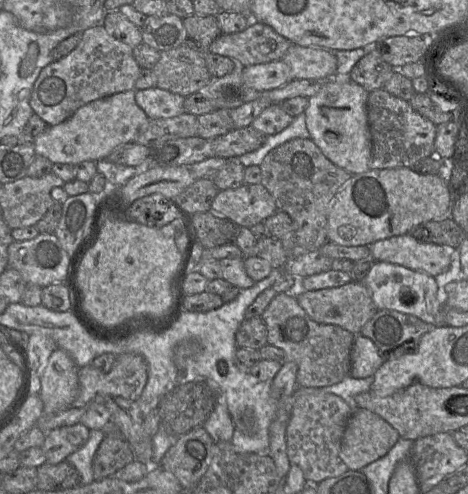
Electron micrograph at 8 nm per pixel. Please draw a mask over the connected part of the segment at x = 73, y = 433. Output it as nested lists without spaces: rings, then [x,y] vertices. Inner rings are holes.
[[[81,422],[47,432],[42,446],[46,462],[54,465],[66,460],[87,443],[89,435],[89,428]]]

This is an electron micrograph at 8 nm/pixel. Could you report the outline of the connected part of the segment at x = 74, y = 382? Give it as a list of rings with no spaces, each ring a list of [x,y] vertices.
[[[56,348],[41,376],[39,396],[45,415],[68,408],[79,395],[79,367],[65,350]]]

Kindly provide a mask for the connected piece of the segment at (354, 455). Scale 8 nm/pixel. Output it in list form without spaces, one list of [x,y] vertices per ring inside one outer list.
[[[363,408],[353,411],[341,440],[339,457],[350,470],[361,470],[385,456],[400,438],[379,415]]]

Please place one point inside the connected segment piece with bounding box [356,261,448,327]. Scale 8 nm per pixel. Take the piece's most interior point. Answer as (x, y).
(393, 287)

